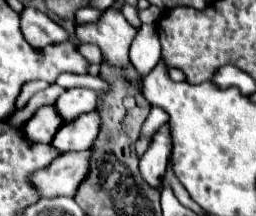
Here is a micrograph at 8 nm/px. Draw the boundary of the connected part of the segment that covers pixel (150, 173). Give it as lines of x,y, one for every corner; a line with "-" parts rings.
164,124
154,132
146,154
140,158
140,172
150,186
160,186
170,154
172,154
170,126

